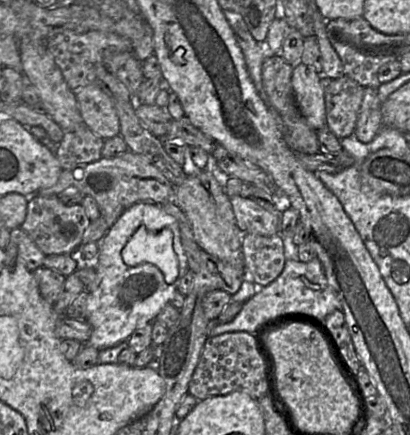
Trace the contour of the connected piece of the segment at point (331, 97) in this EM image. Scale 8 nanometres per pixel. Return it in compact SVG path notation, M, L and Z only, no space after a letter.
M346 75L337 79L321 76L320 83L324 90L327 127L339 139L352 135L356 128L356 122L361 108L365 87Z

